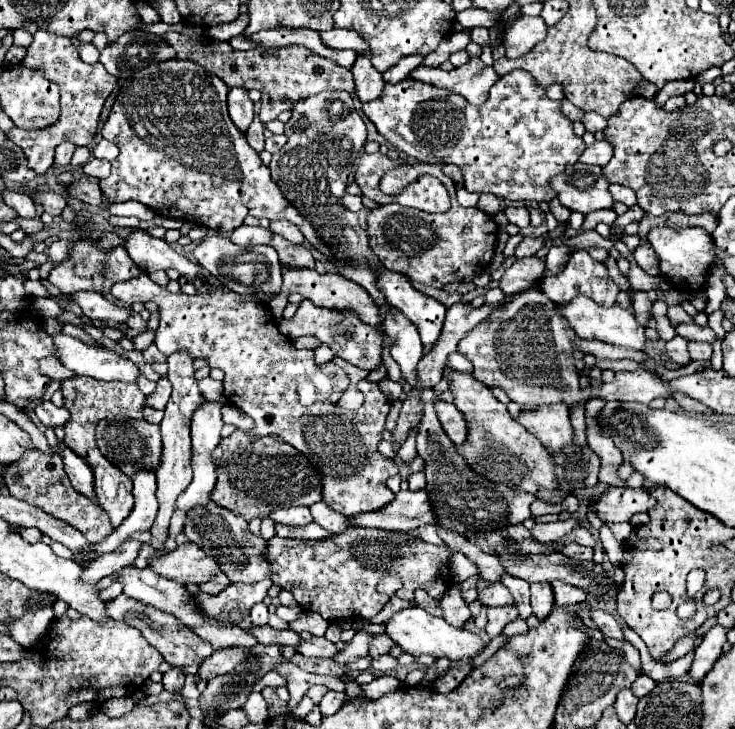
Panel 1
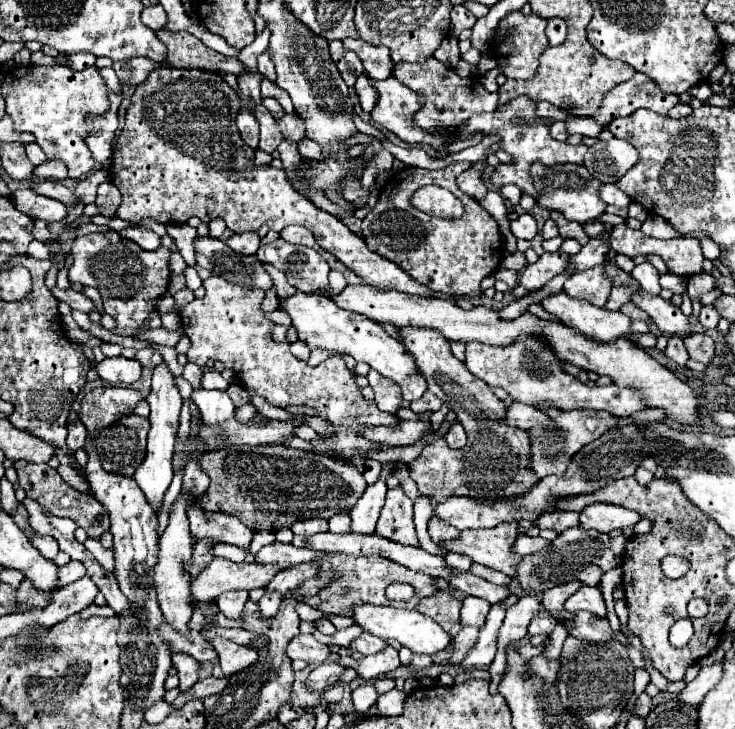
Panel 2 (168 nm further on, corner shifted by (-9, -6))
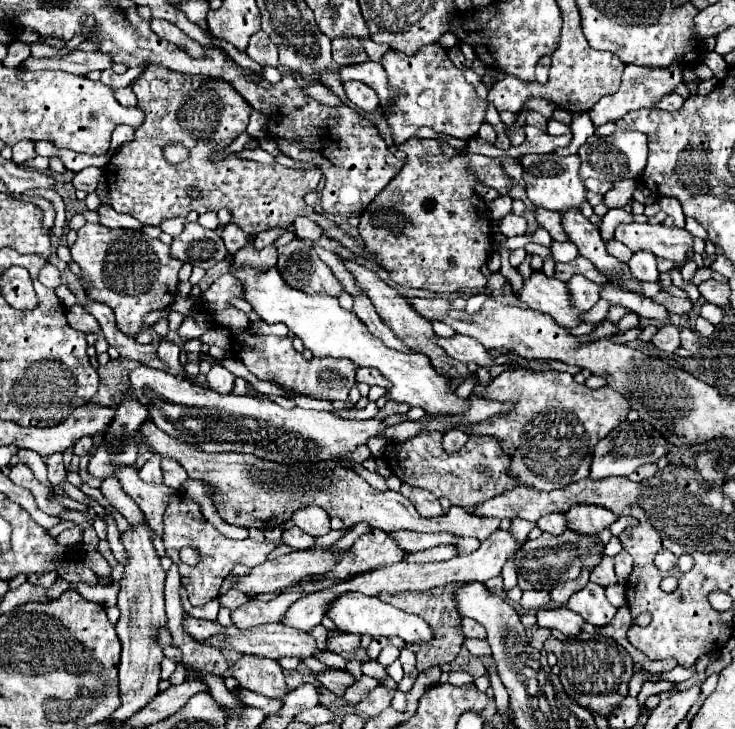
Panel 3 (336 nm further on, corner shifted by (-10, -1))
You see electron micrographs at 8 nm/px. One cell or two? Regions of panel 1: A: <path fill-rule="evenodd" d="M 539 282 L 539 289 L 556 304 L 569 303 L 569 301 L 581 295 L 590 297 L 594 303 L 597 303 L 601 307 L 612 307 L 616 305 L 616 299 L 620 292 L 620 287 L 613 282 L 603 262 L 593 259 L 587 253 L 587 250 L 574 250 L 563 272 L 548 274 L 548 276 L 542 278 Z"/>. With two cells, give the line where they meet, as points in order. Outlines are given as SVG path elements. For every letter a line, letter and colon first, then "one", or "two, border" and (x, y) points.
A: one

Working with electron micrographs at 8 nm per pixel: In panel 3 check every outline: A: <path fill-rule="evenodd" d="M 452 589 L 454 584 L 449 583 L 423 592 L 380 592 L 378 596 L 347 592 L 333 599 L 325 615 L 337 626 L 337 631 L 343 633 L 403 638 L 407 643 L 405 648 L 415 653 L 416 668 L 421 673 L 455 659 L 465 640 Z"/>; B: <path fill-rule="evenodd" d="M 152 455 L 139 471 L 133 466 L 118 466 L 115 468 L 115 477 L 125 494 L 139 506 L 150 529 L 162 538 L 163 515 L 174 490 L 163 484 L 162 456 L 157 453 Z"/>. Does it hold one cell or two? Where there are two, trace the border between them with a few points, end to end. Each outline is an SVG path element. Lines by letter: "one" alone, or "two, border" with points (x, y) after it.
A: two, border (378, 596), (386, 603), (418, 615), (430, 628), (430, 639), (421, 643), (407, 643)
B: two, border (138, 471), (138, 476), (144, 481), (162, 483)

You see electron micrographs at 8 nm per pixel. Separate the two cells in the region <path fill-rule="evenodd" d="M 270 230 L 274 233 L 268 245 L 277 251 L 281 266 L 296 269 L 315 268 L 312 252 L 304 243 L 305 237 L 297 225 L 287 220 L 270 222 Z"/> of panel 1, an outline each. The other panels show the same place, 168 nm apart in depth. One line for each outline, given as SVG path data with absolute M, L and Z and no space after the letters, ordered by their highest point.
M287 220L271 221L270 230L274 234L280 235L280 237L284 237L287 241L295 244L302 244L305 241L303 232L299 230L299 227Z
M274 234L268 245L277 251L281 266L296 269L315 268L315 259L312 252L303 244L295 244L284 237Z

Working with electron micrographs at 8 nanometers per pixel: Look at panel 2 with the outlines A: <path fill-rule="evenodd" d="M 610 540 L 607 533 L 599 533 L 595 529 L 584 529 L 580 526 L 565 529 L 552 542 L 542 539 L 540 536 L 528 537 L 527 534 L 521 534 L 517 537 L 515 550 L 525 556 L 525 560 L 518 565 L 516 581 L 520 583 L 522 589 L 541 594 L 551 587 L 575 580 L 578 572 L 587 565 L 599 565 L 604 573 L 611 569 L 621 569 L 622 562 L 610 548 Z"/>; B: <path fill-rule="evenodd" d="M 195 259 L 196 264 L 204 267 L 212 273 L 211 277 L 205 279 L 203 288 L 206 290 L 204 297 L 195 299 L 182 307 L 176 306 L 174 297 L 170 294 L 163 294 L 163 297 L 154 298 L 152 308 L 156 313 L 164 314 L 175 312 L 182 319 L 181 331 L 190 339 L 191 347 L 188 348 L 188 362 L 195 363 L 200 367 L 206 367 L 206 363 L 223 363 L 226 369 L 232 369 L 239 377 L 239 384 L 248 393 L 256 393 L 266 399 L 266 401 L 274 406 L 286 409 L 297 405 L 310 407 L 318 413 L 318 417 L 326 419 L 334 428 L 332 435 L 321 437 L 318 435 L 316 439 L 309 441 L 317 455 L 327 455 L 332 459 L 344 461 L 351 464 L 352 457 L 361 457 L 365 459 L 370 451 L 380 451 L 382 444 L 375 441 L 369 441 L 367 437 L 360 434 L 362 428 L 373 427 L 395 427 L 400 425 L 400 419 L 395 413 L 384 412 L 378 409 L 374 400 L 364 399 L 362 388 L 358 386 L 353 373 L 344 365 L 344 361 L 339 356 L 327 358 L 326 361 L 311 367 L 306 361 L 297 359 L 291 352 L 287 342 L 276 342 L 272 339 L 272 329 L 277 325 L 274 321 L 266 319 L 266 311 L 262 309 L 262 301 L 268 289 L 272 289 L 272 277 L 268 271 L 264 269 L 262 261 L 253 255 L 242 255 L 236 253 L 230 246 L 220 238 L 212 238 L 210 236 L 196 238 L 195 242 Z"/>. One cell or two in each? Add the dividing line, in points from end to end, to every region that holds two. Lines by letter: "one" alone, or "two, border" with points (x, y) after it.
A: two, border (551, 542), (548, 548), (542, 548), (525, 556)
B: two, border (212, 275), (222, 276), (229, 281), (242, 284), (248, 288), (259, 288), (264, 292)

